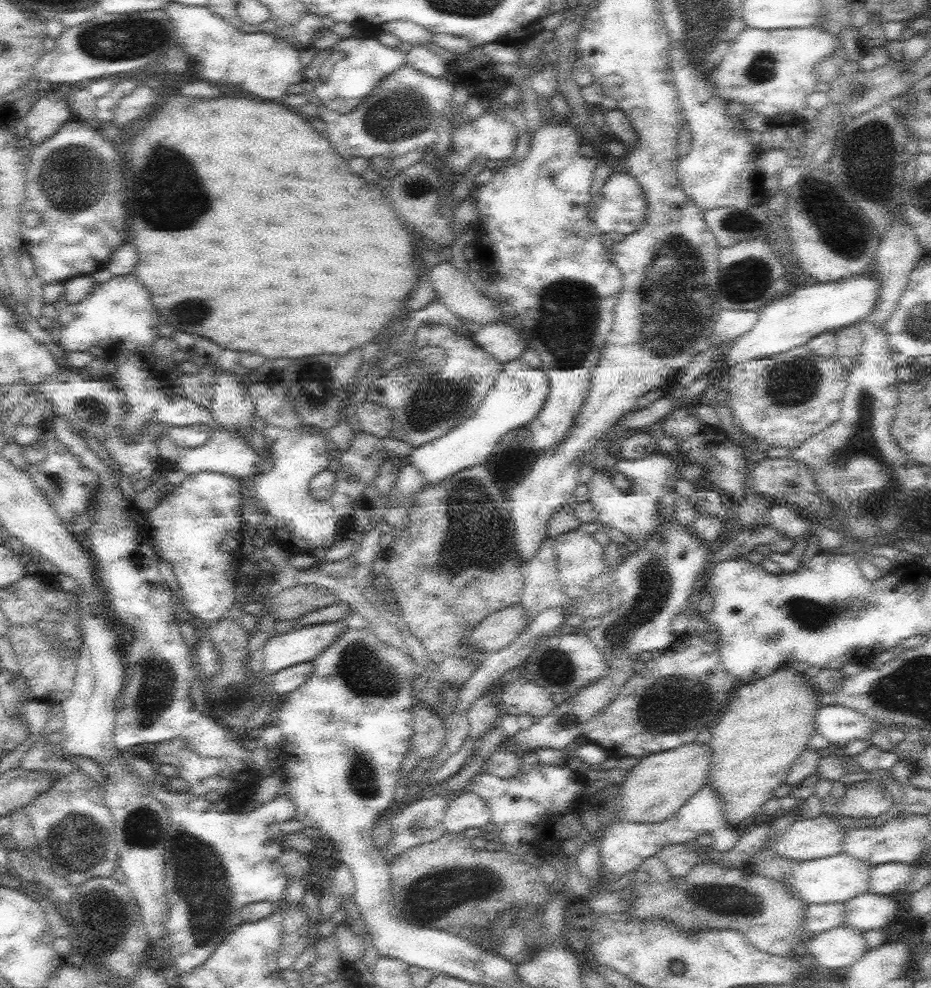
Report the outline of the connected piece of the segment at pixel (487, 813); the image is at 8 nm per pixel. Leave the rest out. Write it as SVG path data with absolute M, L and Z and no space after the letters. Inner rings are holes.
M463 792L449 804L445 828L447 834L459 834L469 828L491 828L491 808L485 802L485 798L477 796L475 792Z

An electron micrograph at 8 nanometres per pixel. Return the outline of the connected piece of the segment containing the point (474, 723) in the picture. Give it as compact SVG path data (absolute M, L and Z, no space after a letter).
M497 678L489 690L485 694L481 694L465 712L467 722L469 722L469 734L467 740L473 740L473 744L477 740L481 740L481 736L495 728L499 724L499 718L503 716L503 712L499 710L499 694L501 694L501 678Z

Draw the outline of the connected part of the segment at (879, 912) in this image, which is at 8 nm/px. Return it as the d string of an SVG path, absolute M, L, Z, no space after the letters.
M861 894L843 904L845 914L843 914L843 928L855 928L861 930L863 934L867 930L883 928L895 914L895 900L887 896L877 896L877 894Z

